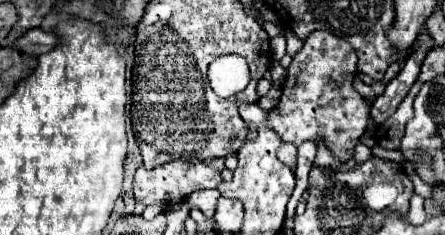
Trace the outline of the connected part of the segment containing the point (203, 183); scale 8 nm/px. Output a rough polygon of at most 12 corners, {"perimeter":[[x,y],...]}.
{"perimeter":[[209,161],[139,167],[133,189],[143,205],[181,203],[217,187]]}

